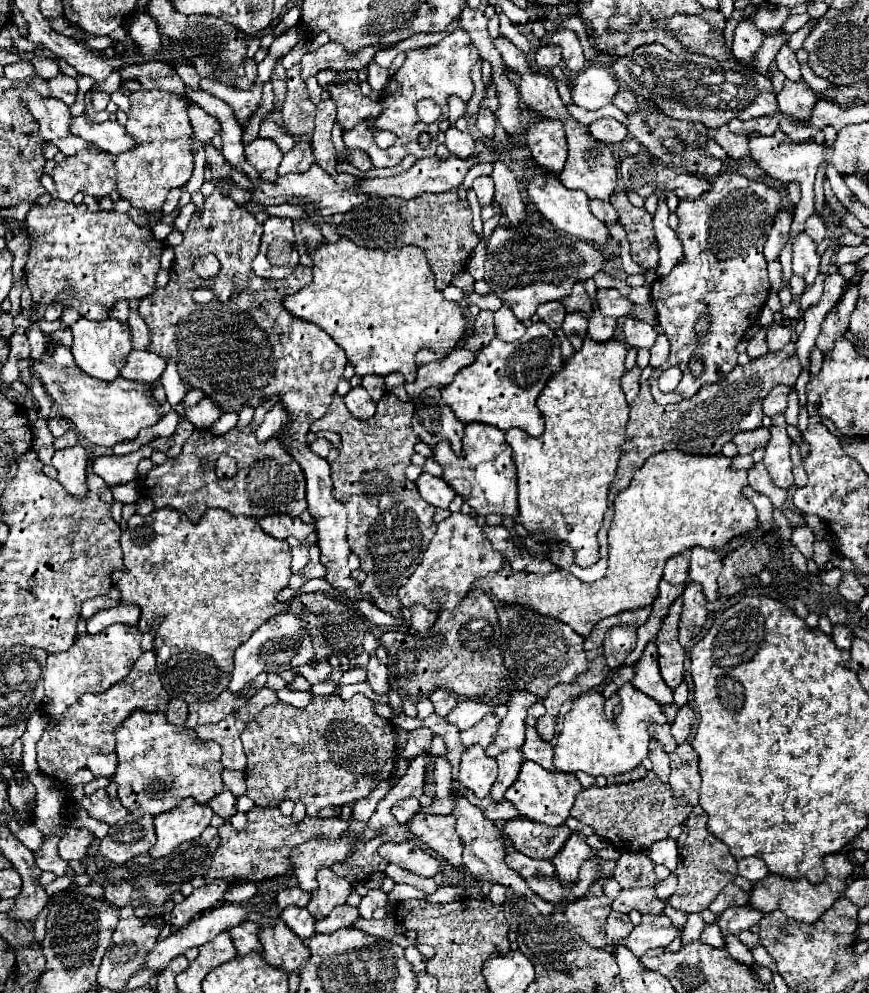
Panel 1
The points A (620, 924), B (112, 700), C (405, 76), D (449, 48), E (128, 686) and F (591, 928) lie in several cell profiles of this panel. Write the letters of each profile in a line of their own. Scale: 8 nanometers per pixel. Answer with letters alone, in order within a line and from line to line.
A
B E
C D
F

